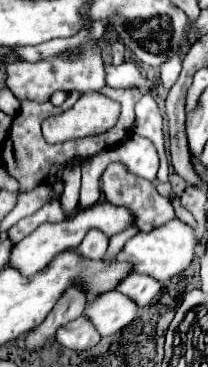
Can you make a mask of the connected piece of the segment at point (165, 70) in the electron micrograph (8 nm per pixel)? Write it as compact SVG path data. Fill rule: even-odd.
M182 52L176 54L176 58L170 58L168 62L160 64L160 80L162 80L162 86L166 90L170 90L172 84L176 82L176 78L180 74L180 68L182 68Z

